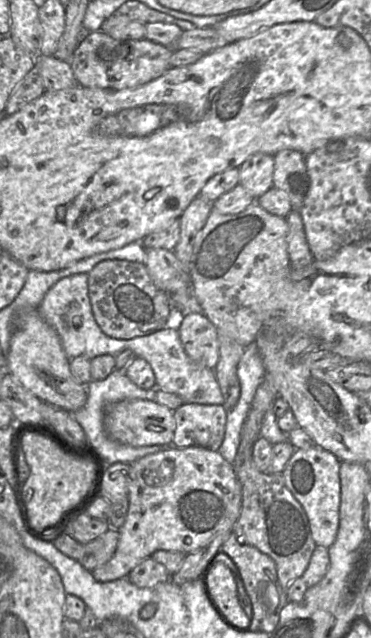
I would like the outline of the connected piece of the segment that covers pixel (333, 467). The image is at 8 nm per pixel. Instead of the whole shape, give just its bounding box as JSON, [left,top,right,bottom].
[282,445,341,549]

